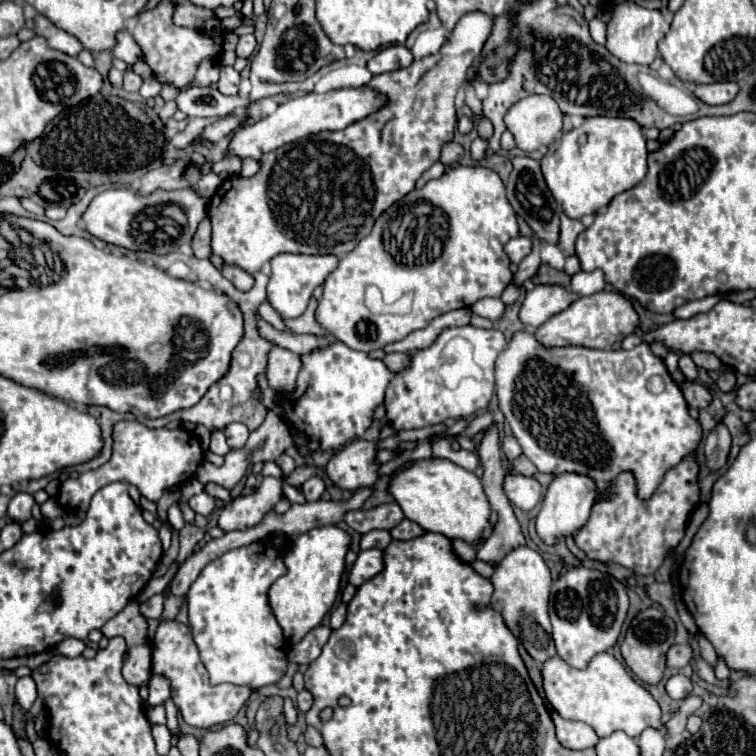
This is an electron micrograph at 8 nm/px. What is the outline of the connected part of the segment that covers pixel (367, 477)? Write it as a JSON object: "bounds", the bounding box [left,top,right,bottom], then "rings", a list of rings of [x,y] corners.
{"bounds":[327,440,377,490],"rings":[[[353,440],[349,444],[345,444],[345,448],[341,448],[341,452],[335,452],[333,458],[327,464],[327,474],[329,478],[345,490],[357,490],[361,486],[371,486],[377,480],[377,464],[373,464],[375,458],[375,444],[367,442],[367,440]]]}

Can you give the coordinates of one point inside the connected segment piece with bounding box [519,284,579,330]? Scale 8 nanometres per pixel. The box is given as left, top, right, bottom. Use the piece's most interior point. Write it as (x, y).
(542, 302)

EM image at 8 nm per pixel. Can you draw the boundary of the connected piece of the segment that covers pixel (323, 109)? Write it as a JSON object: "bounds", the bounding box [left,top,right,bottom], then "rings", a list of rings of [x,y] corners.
{"bounds":[229,86,385,160],"rings":[[[361,86],[361,88],[341,88],[341,90],[329,90],[325,94],[303,94],[303,96],[293,96],[287,102],[283,102],[273,114],[267,118],[255,122],[255,124],[245,124],[239,130],[233,132],[233,138],[229,142],[229,156],[237,156],[241,160],[253,158],[259,160],[265,152],[273,152],[281,148],[283,144],[295,142],[299,138],[305,138],[309,134],[317,134],[323,130],[343,130],[345,126],[365,118],[367,114],[375,112],[385,104],[385,98],[381,94],[375,94],[371,88]]]}

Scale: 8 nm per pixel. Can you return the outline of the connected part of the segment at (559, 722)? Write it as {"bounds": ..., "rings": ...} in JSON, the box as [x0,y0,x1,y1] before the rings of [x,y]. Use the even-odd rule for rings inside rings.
{"bounds":[551,712,599,750],"rings":[[[557,712],[551,714],[555,730],[557,730],[557,740],[569,748],[569,750],[585,750],[585,748],[593,748],[599,742],[599,736],[595,734],[595,730],[583,722],[571,722],[561,718]]]}

